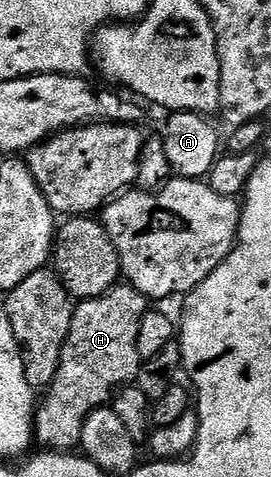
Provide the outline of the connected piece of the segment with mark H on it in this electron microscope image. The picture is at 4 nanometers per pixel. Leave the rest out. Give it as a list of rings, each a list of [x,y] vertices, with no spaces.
[[[123,282],[106,292],[97,300],[84,300],[74,305],[67,341],[61,354],[61,362],[50,388],[35,414],[34,439],[43,443],[47,450],[75,450],[80,447],[79,439],[85,422],[93,410],[110,405],[119,389],[138,381],[141,361],[137,354],[137,330],[145,313],[149,311],[149,301],[136,288]]]

